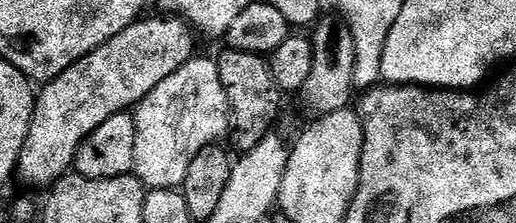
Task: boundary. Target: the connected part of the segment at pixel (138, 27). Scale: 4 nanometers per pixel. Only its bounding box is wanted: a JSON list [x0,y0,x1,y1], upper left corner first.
[18,16,194,189]

